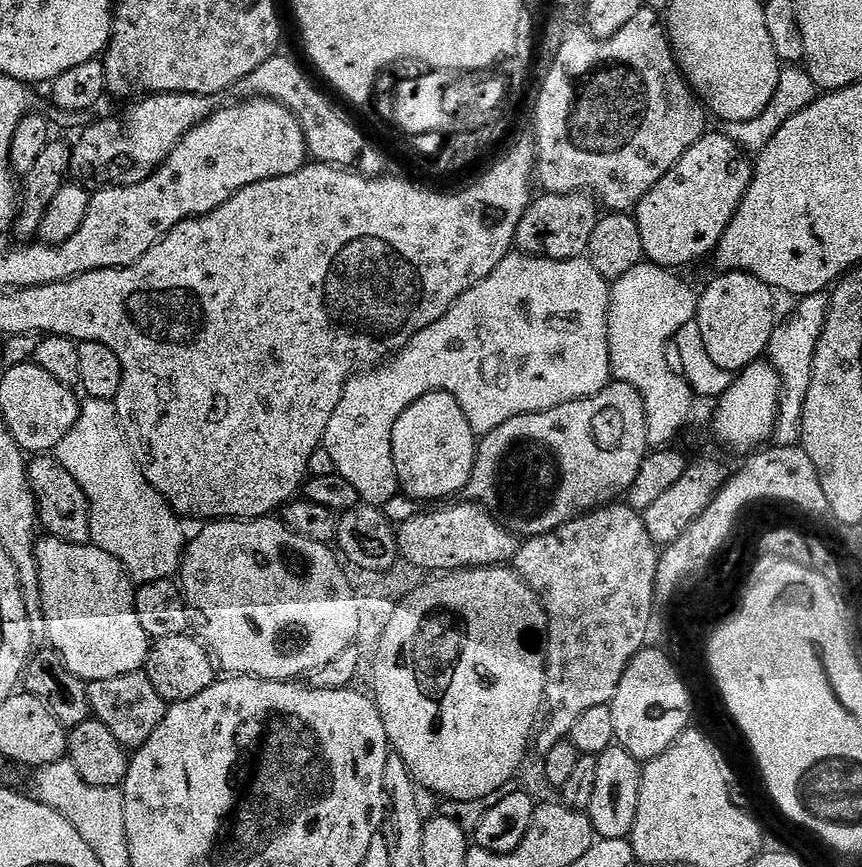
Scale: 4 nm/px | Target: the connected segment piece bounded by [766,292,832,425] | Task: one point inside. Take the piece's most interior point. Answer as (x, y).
(792, 348)

